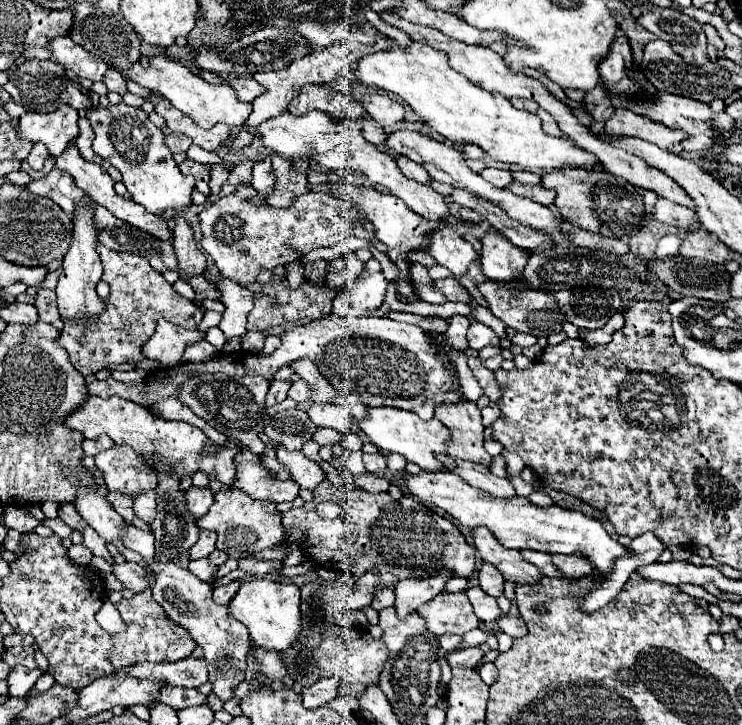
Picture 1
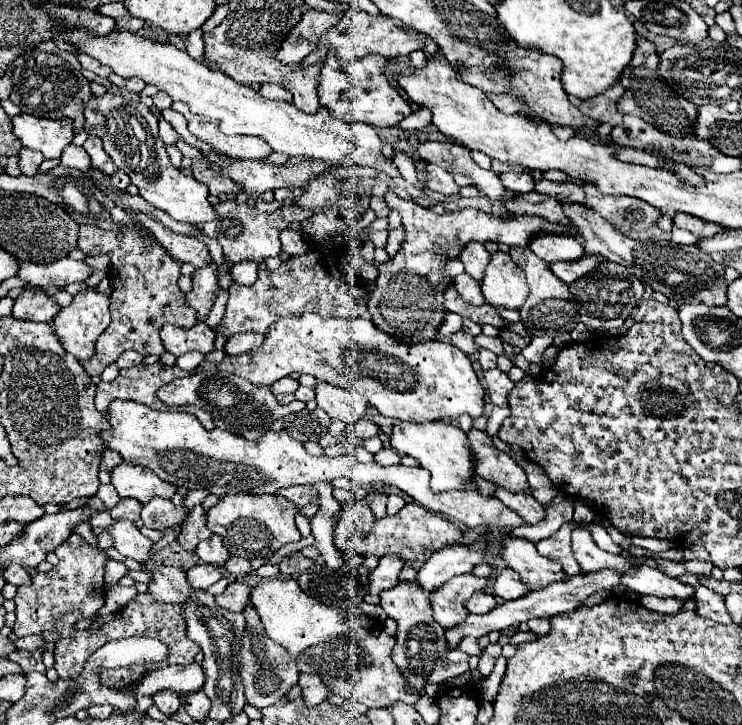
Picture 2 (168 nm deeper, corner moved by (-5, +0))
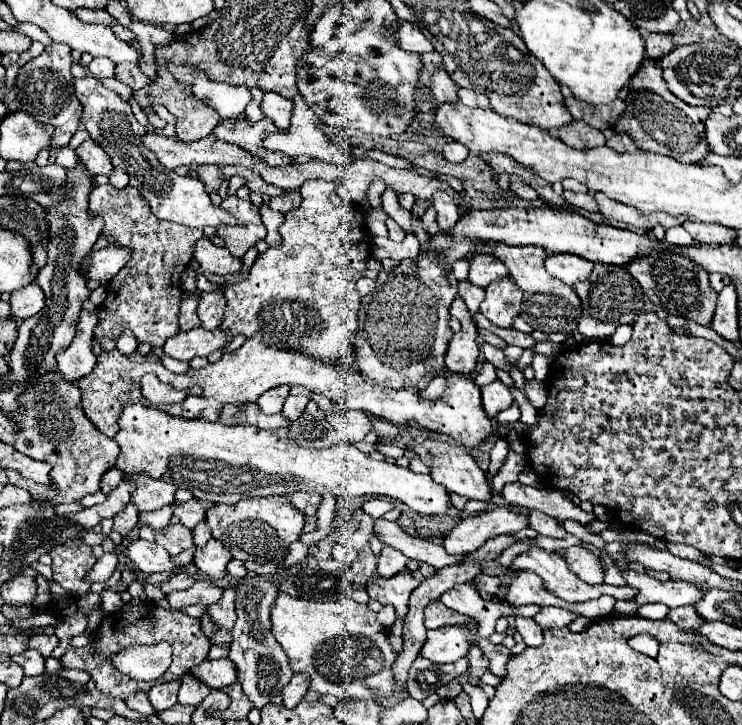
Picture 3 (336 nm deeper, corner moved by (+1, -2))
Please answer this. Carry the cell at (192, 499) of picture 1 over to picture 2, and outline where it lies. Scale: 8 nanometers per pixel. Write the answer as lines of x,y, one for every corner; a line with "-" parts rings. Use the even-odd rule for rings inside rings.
198,504
188,512
184,520
184,528
178,536
178,542
186,550
194,550
200,540
208,540
210,536
212,532
206,528
206,510
202,508
202,504

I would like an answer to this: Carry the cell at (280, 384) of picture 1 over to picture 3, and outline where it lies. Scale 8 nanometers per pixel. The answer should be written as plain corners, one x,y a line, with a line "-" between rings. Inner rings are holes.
288,386
272,388
272,390
264,392
264,394
256,400
256,404
260,406
260,410
262,410
264,414
278,414
278,412
282,412
282,404
284,404
288,392
290,392

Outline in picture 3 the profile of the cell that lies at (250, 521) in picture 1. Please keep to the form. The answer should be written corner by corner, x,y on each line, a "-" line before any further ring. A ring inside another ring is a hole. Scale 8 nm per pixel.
266,496
248,498
234,506
216,504
206,512
206,524
210,526
212,536
222,542
234,558
266,564
272,560
284,560
288,546
302,536
304,514
286,496

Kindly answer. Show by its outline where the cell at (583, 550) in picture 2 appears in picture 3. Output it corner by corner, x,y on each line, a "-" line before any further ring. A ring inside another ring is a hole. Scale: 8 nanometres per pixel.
626,570
624,578
630,586
634,586
640,592
636,598
638,606
648,604
648,602
664,602
670,608
678,608
678,606
688,606
688,604
698,602
698,598
702,598
704,594
690,582
682,582
682,580
660,582
644,572

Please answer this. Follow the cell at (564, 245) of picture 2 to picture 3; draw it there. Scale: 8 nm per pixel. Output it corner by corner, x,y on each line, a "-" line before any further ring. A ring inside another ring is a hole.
552,254
546,258
548,274
570,286
588,280
592,268
594,268
592,262
586,262
584,258
574,258
572,254

